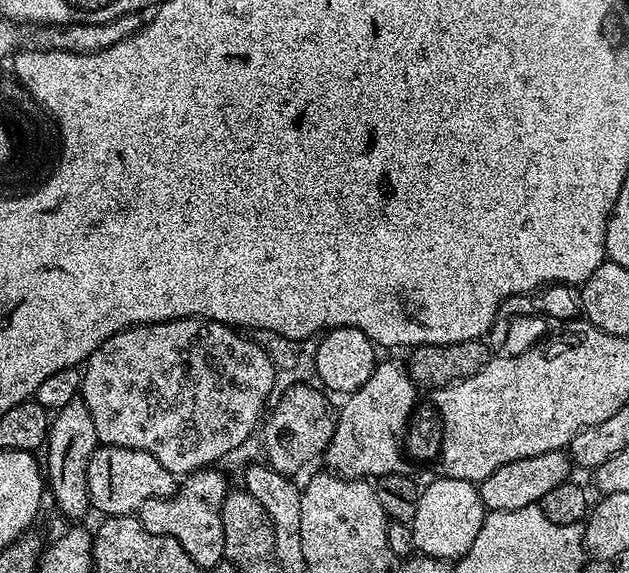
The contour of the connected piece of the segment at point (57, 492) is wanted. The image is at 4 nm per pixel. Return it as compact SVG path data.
M82 398L66 402L66 406L55 409L48 425L46 453L46 480L50 485L50 496L56 499L56 508L64 516L76 522L79 516L90 512L88 499L88 467L90 458L98 441L94 430L94 418L90 418L90 410Z

